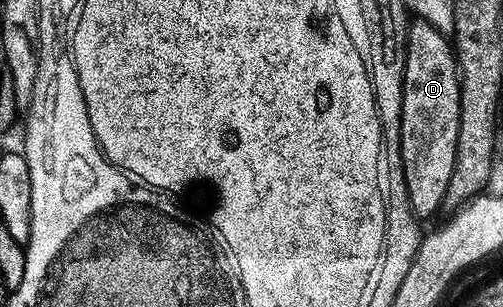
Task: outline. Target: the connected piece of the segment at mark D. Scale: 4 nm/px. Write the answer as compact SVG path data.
M414 19L406 28L400 135L396 140L400 143L408 201L419 221L427 221L443 210L444 193L448 193L448 181L452 181L452 169L456 165L461 92L458 57L451 40L432 29L428 21Z

